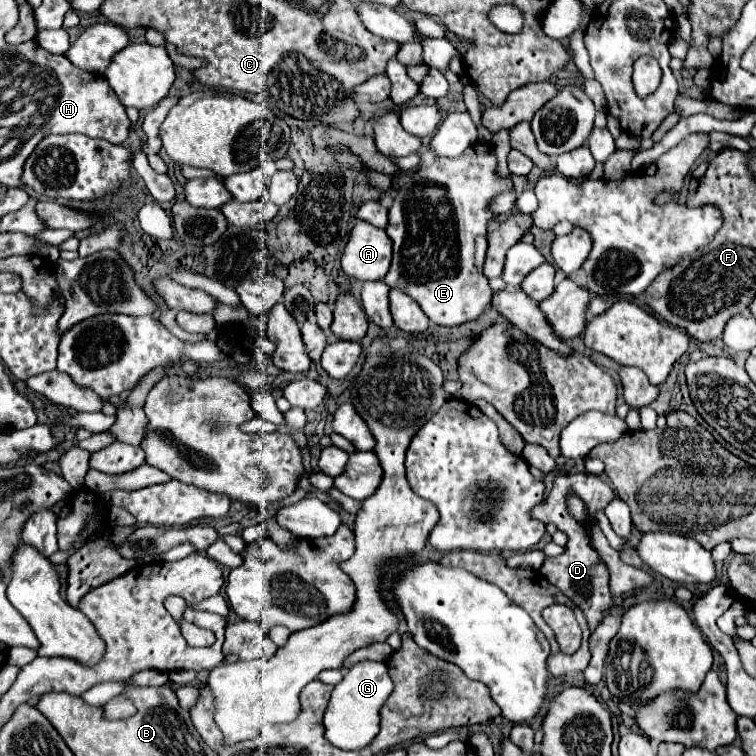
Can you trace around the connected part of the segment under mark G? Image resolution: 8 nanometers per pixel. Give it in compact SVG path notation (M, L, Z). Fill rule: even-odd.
M361 661L347 669L341 683L335 685L327 711L325 711L325 737L339 749L363 749L377 737L379 729L379 709L385 705L393 691L393 681L387 673L385 663Z

